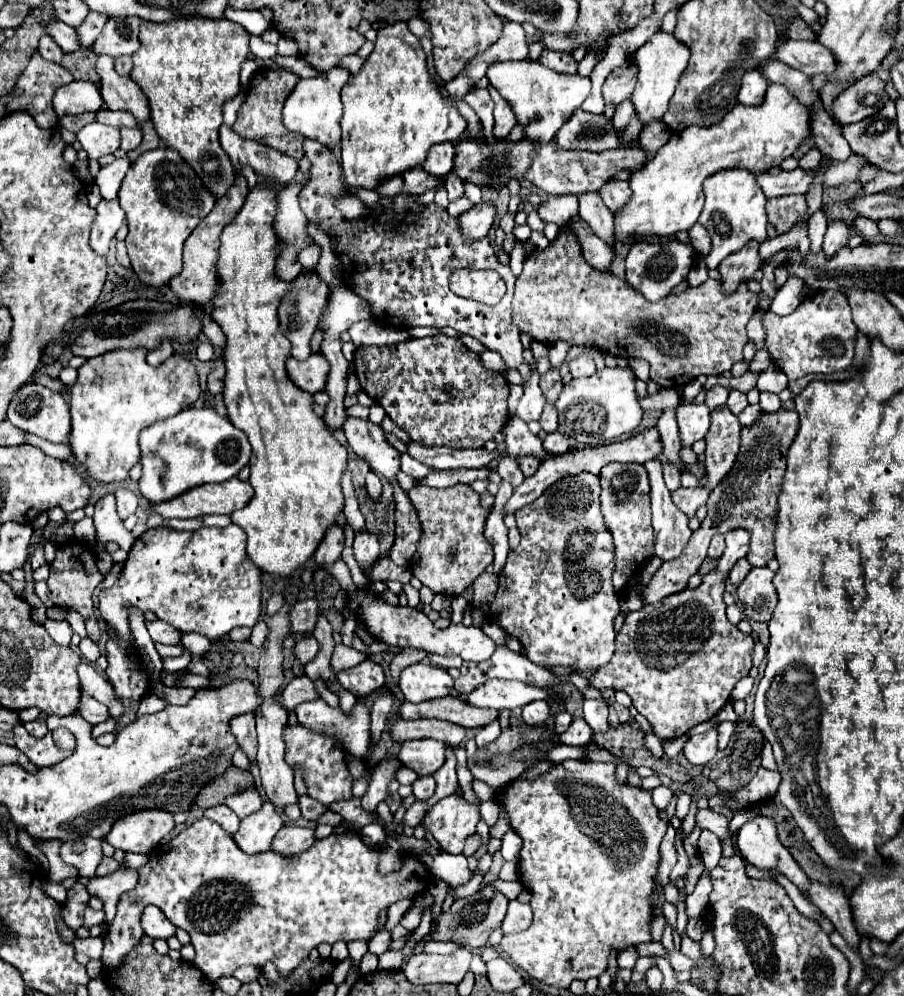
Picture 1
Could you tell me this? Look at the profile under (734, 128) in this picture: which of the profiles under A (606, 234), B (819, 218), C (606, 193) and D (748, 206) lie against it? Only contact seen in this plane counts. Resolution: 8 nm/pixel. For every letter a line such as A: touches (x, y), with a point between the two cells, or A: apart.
A: touches (613, 228)
B: apart
C: touches (627, 199)
D: touches (713, 174)

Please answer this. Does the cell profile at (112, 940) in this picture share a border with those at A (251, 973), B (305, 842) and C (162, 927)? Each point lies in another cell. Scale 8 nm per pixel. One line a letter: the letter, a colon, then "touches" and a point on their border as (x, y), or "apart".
A: touches (245, 965)
B: touches (293, 855)
C: touches (159, 910)

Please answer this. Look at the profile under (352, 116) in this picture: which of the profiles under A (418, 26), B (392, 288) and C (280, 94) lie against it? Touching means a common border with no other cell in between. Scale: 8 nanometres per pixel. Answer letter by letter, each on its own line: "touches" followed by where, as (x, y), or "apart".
A: touches (410, 30)
B: touches (340, 169)
C: apart

